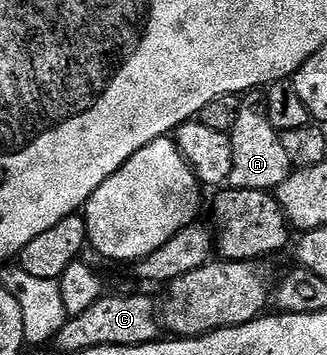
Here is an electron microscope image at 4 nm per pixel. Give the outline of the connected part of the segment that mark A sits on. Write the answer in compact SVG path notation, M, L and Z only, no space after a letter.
M241 102L238 121L234 121L234 129L230 132L234 149L234 169L230 169L227 186L238 189L258 189L275 192L276 188L286 181L294 168L290 157L286 157L286 148L282 146L280 132L270 125L267 102Z

